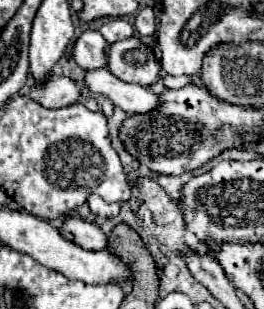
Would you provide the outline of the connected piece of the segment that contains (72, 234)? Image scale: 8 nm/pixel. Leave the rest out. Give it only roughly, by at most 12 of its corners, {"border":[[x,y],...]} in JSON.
{"border":[[65,219],[61,233],[83,249],[107,249],[97,223]]}

